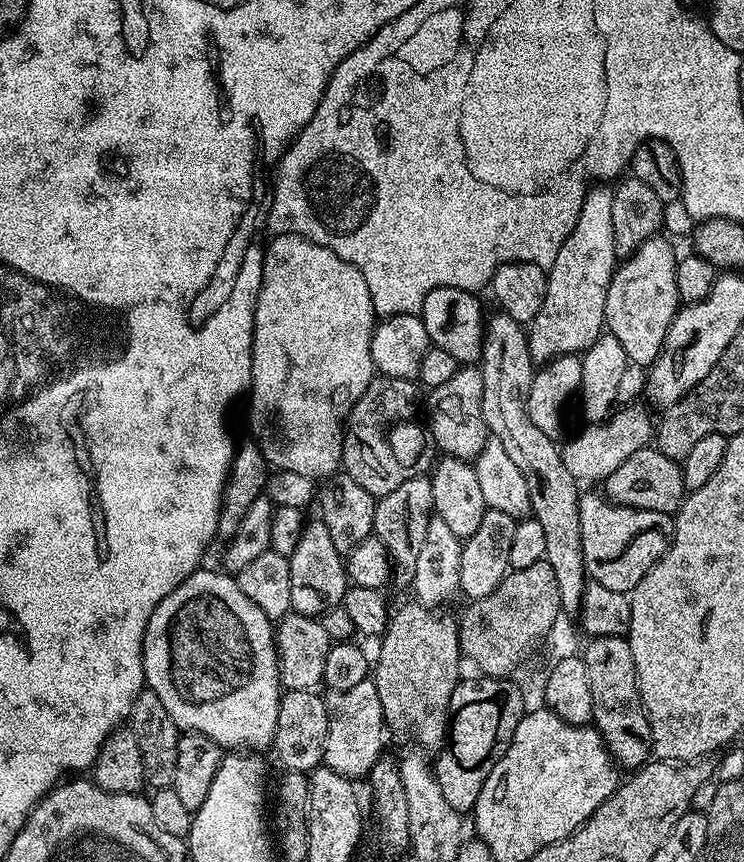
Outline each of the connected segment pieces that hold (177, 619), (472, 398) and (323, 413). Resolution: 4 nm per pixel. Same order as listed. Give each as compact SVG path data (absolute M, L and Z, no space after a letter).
M227 571L191 572L150 614L144 635L144 682L162 698L181 733L197 732L224 750L271 749L282 695L274 621L258 610Z
M457 367L454 378L442 386L431 389L426 404L426 423L432 433L432 443L441 448L444 456L457 456L459 460L475 461L476 455L490 439L488 423L482 418L482 374L479 367Z
M281 232L273 235L271 239L272 241L267 241L264 250L262 282L260 283L260 293L256 299L256 309L254 310L252 382L250 385L252 432L256 435L253 436L254 442L262 450L262 454L268 459L269 465L273 469L302 474L306 478L320 482L341 471L344 462L346 417L358 402L358 398L362 398L362 394L370 386L372 379L377 375L376 367L370 356L370 338L378 317L372 311L372 299L370 298L370 290L366 286L366 278L362 278L362 274L350 262L338 258L338 254L334 254L334 250L330 250L321 244L315 244L313 240L307 240L304 236L296 236L293 232Z

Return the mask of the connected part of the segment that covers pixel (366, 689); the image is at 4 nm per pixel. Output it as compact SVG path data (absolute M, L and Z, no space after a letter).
M369 678L358 682L358 686L353 686L350 690L329 691L326 703L328 733L324 747L324 764L349 778L367 777L374 762L378 762L378 758L385 751L386 725L382 714L382 702L378 702L375 679Z

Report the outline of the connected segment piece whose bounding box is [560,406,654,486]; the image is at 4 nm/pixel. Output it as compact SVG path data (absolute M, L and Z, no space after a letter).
M620 406L613 411L612 415L603 424L588 424L577 434L573 440L562 444L560 453L566 470L584 486L592 486L597 482L608 479L630 454L638 454L638 450L649 447L654 440L654 420L648 417L649 409L636 408L640 406Z

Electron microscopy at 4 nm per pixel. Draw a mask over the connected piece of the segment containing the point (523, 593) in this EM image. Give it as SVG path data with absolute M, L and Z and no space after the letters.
M545 559L534 562L534 566L526 566L526 570L517 572L509 571L507 576L490 594L481 600L471 601L467 605L464 617L458 620L458 631L460 633L460 651L465 657L468 656L481 668L483 675L488 678L508 678L512 671L524 660L524 651L531 646L535 640L543 641L551 630L554 620L558 618L562 609L558 598L558 581L554 579L554 570Z

